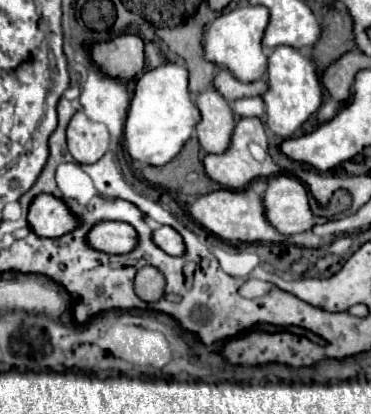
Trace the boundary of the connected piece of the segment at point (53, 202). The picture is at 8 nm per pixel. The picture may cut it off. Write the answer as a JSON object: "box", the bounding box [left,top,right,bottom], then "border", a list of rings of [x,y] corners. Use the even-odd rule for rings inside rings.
{"box":[29,194,79,238],"border":[[[39,194],[29,208],[29,226],[41,238],[59,238],[79,226],[69,206],[51,194]]]}

